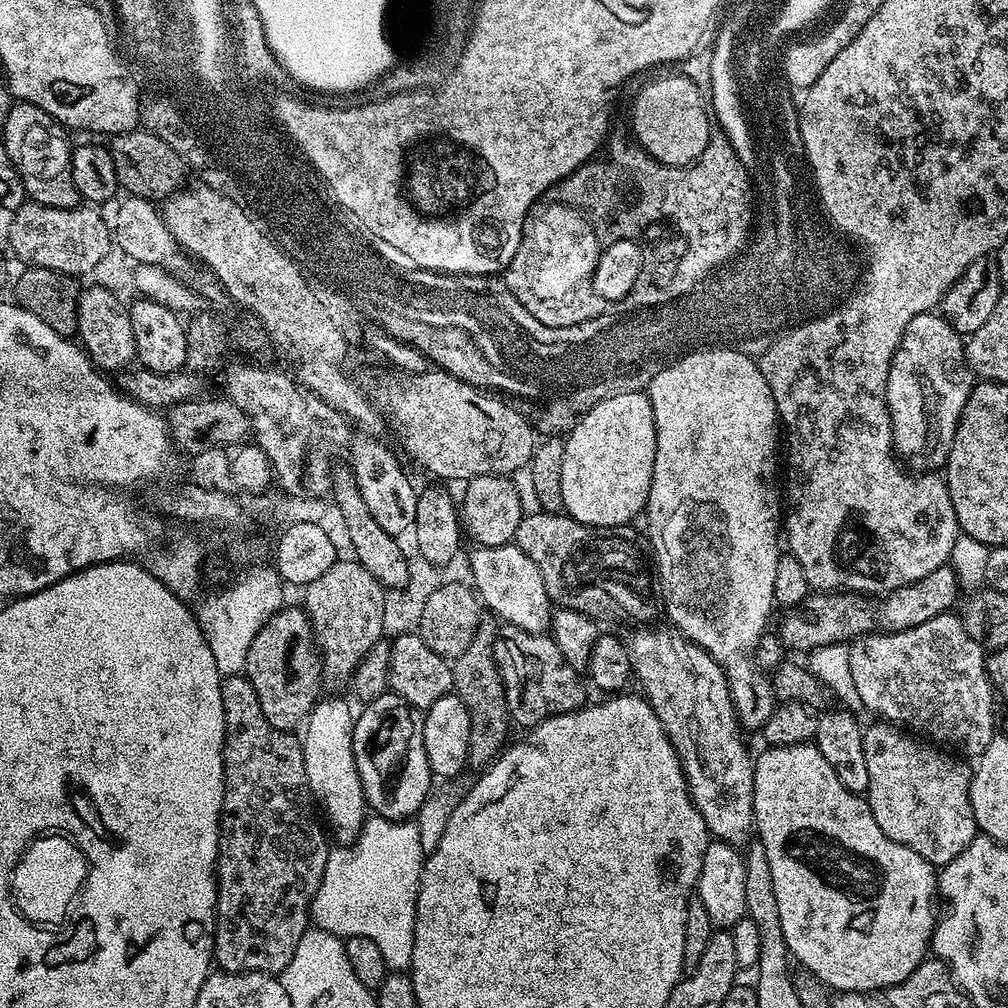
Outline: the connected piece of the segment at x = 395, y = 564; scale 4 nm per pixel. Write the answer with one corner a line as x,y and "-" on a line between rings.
344,465
336,469
332,478
328,480
330,499
341,510
342,517
345,518
346,530
348,531
348,543
351,555
385,589
404,588
407,586
407,568
409,557
400,549
401,541
397,537
386,534
378,522
374,522
374,514
370,514
370,509
366,507
366,502
362,498
362,490
358,490
357,480
354,478
351,469

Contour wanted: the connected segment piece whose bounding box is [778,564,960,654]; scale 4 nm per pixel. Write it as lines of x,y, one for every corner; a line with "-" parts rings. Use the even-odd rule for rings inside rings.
947,564
918,582
887,593
883,598
854,592
816,592
783,613
785,616
780,620
778,635
785,649
797,648
801,654
807,654
818,646
851,642
870,632
901,632
922,626
922,622
947,613
956,600
958,590
960,591
958,575

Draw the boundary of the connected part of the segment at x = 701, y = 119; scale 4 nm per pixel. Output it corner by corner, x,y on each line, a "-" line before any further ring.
681,74
664,76
644,85
630,111
630,130
637,144
668,166
687,167
696,162
709,142
711,127
703,89

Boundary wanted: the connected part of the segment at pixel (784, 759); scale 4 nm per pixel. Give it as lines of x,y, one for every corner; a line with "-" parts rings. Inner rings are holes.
815,743
791,744
790,746
768,746
765,752
755,757
754,774
754,832
758,843
766,850
766,862
770,862
770,875
774,878
774,899
778,901
778,919
782,922
782,938
786,938
788,956
804,968
809,968
824,984
836,992
875,993
876,988
887,990
898,982
910,978
914,970
929,955
932,931
938,919
938,872
933,864
914,850
892,841
879,829
867,799
859,792
846,790
834,774
834,766
826,762

